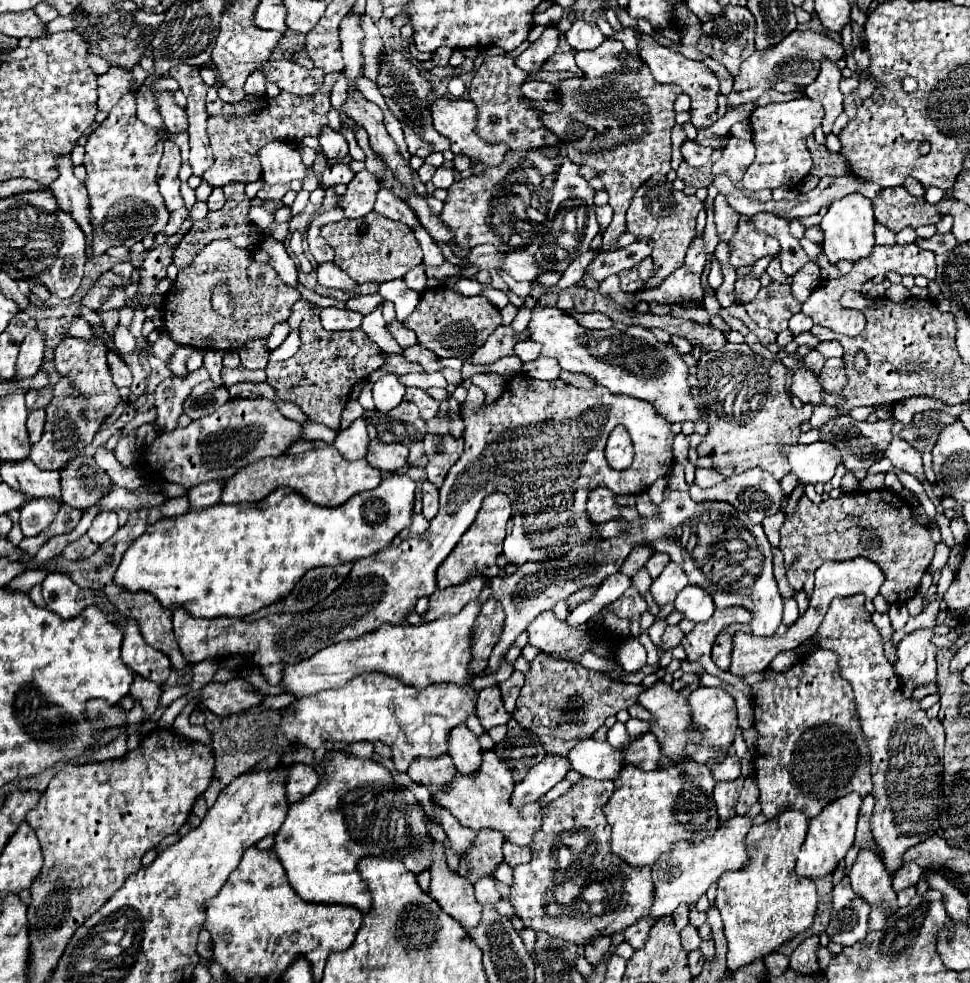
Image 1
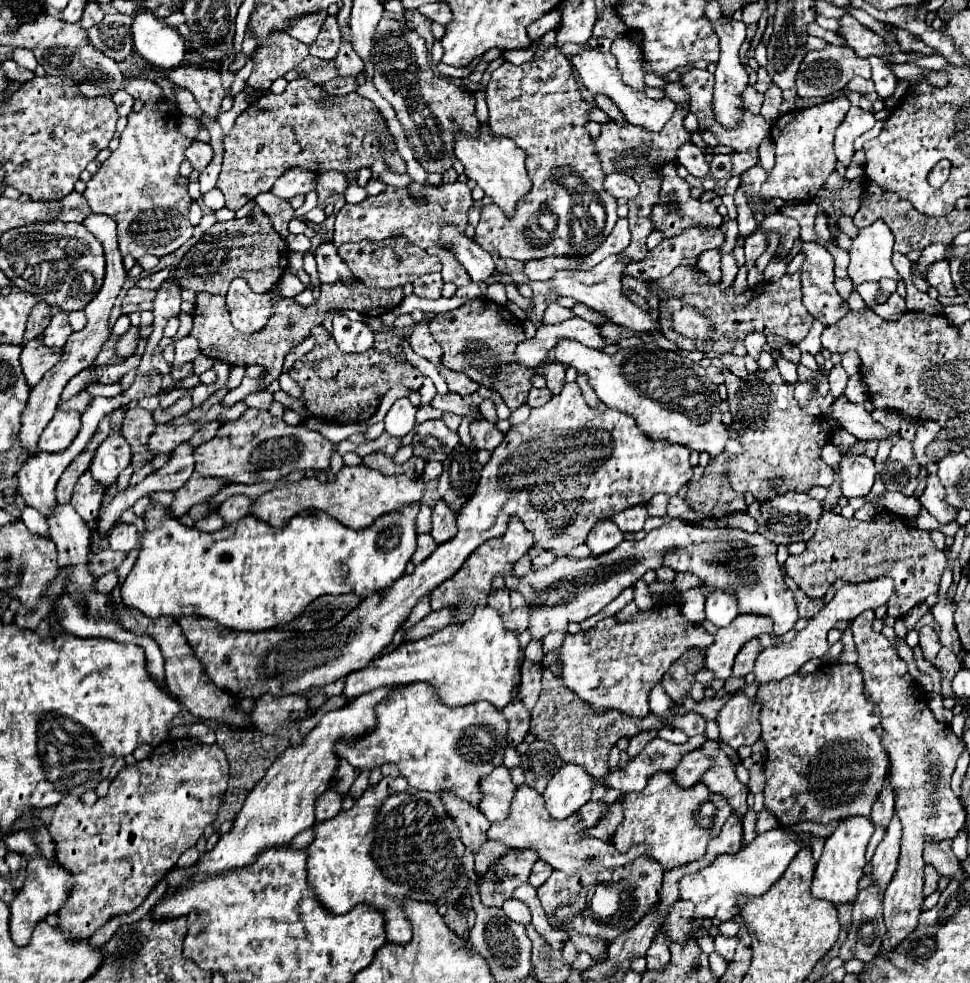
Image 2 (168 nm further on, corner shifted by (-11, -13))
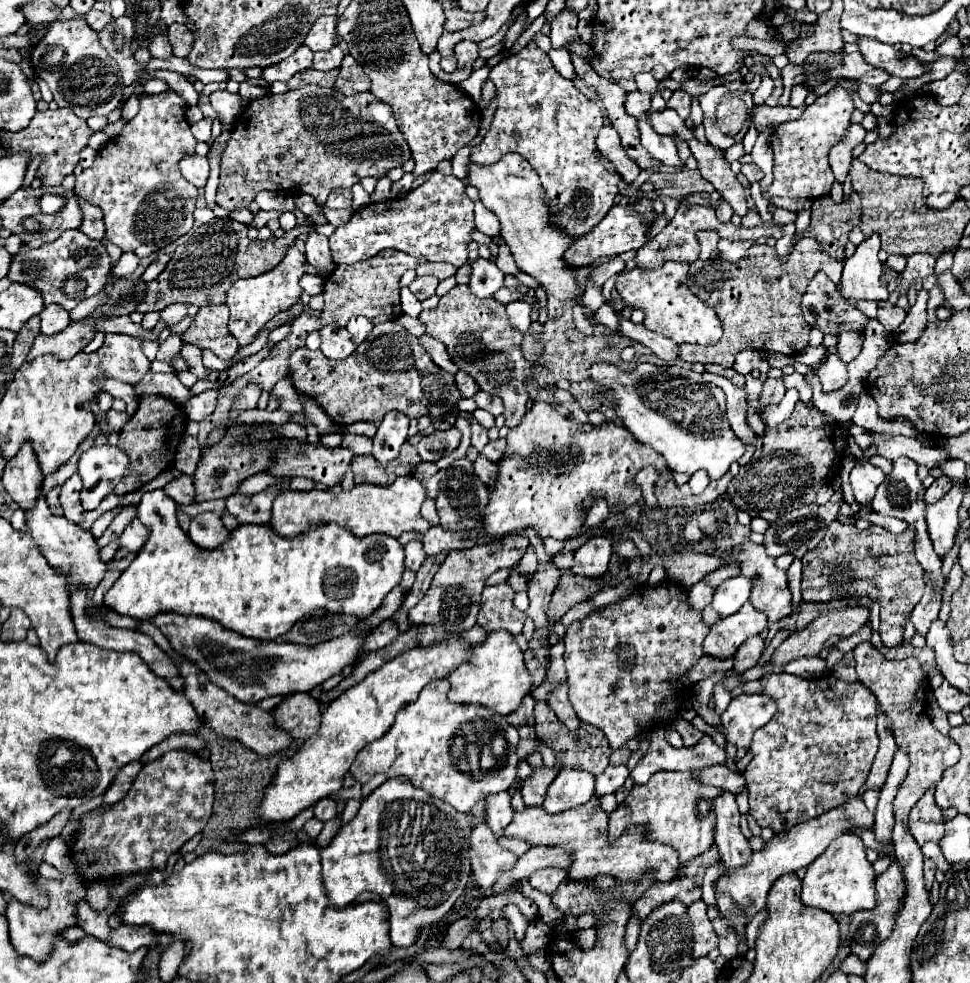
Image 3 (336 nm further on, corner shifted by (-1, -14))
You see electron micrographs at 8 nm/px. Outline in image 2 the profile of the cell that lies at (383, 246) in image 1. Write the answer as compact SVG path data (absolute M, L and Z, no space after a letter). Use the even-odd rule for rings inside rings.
M389 237L383 241L359 241L359 243L343 243L339 247L339 257L347 263L349 271L359 277L359 281L367 287L391 289L395 285L413 283L417 277L427 273L441 271L441 263L435 255L429 255L425 249L407 241L405 237Z

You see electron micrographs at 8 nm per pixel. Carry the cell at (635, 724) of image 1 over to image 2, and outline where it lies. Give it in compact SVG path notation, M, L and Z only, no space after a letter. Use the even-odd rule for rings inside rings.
M705 733L695 735L687 743L681 743L681 745L655 737L647 743L647 747L637 757L629 759L625 767L611 769L607 775L603 775L603 779L599 779L599 783L603 783L609 789L617 789L621 793L643 791L651 775L655 775L657 771L673 769L679 763L679 757L683 757L683 753L697 749L703 737L707 735Z

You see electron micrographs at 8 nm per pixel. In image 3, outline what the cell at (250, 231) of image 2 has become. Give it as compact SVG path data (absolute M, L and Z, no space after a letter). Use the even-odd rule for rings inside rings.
M308 217L308 223L298 225L283 236L283 238L269 238L265 242L249 240L247 226L229 218L213 218L207 224L199 226L193 234L189 234L187 242L177 246L177 250L171 256L171 262L155 278L149 282L149 294L145 296L145 302L137 306L139 312L155 312L163 310L165 306L173 302L187 302L195 306L215 306L225 302L227 288L237 282L239 278L251 278L257 274L265 274L273 270L293 246L295 239L312 230L313 221Z

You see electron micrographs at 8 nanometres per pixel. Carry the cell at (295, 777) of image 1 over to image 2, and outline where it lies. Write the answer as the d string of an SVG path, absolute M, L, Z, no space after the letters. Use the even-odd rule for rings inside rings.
M329 789L321 797L317 797L317 801L315 801L315 819L317 821L331 819L339 811L341 811L341 795L335 793L333 789Z

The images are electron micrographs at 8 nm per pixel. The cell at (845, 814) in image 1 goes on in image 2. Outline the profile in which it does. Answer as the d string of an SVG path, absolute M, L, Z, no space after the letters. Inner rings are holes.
M847 817L839 823L839 827L833 831L831 837L825 841L825 849L821 859L815 867L815 877L811 885L811 895L817 899L827 899L831 903L845 903L853 901L857 895L857 883L863 877L865 867L865 849L875 831L875 825L869 817Z

